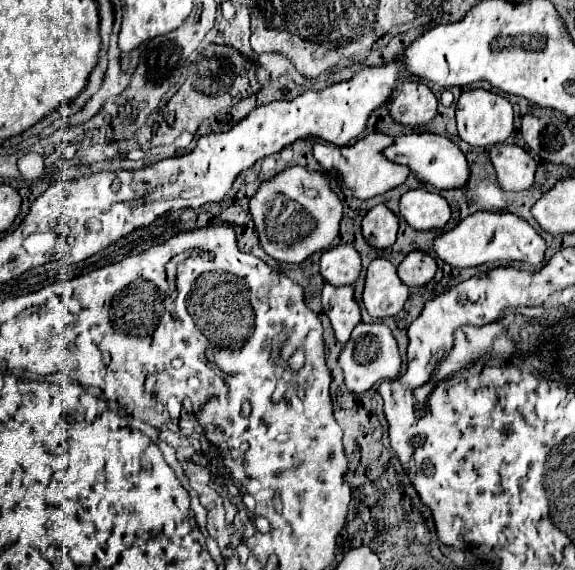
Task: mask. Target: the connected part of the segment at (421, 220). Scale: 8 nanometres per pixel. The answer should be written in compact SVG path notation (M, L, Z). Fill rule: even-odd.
M416 188L402 194L400 214L414 230L442 230L450 220L450 206L438 192Z

